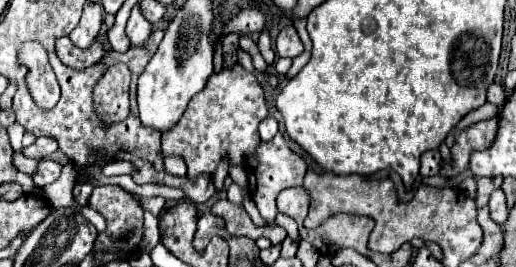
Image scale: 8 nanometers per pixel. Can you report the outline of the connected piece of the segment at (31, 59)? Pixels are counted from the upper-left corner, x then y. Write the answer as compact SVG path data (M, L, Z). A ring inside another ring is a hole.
M23 42L21 64L29 68L29 94L43 110L51 110L59 100L59 84L49 66L47 54L39 42Z

